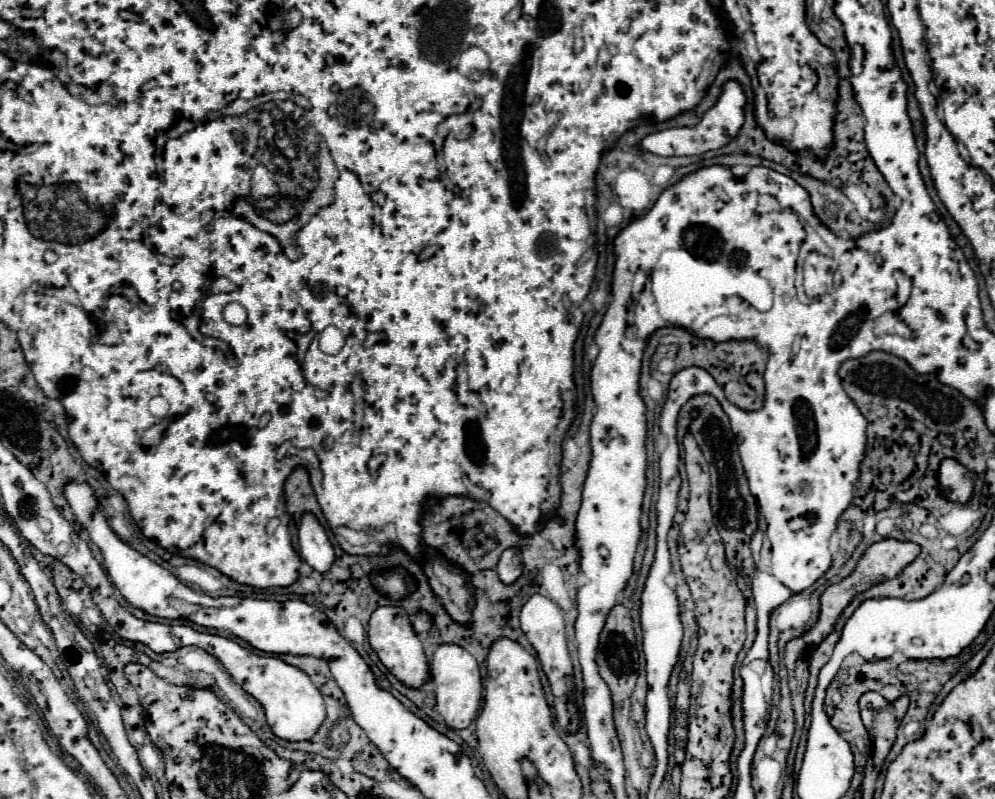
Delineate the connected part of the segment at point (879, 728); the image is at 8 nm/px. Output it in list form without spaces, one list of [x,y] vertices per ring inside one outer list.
[[[865,693],[859,701],[863,725],[873,737],[873,745],[893,745],[897,737],[897,727],[907,713],[909,697],[901,695],[897,701],[889,703],[879,693]]]

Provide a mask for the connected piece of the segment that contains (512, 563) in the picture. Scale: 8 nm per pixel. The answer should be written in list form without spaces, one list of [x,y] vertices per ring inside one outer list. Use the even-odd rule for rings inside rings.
[[[509,547],[503,552],[497,564],[497,573],[505,585],[519,579],[519,575],[523,573],[523,557],[519,547]]]

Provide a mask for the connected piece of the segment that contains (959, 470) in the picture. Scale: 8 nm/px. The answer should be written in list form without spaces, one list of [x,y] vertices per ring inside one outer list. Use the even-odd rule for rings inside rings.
[[[947,459],[947,461],[939,463],[937,483],[939,483],[939,489],[941,489],[943,497],[947,495],[949,501],[959,501],[959,503],[969,501],[971,495],[973,495],[975,479],[977,479],[975,473],[971,473],[965,465],[961,465],[953,459]]]

